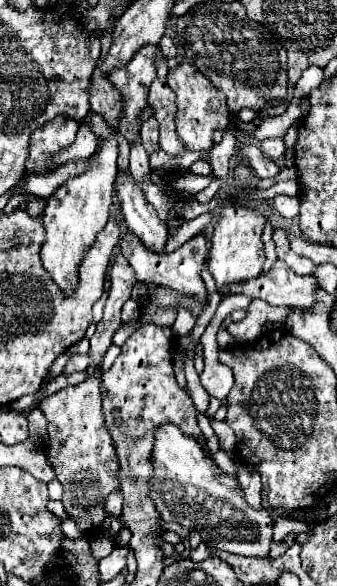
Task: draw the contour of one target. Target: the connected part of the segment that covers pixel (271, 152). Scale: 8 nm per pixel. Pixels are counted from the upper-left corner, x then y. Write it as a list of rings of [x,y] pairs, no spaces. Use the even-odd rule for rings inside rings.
[[[267,138],[267,140],[263,140],[261,142],[261,150],[269,158],[273,158],[275,162],[279,162],[281,158],[285,158],[285,154],[287,154],[287,146],[285,146],[283,138],[275,138],[275,140],[273,138]]]

